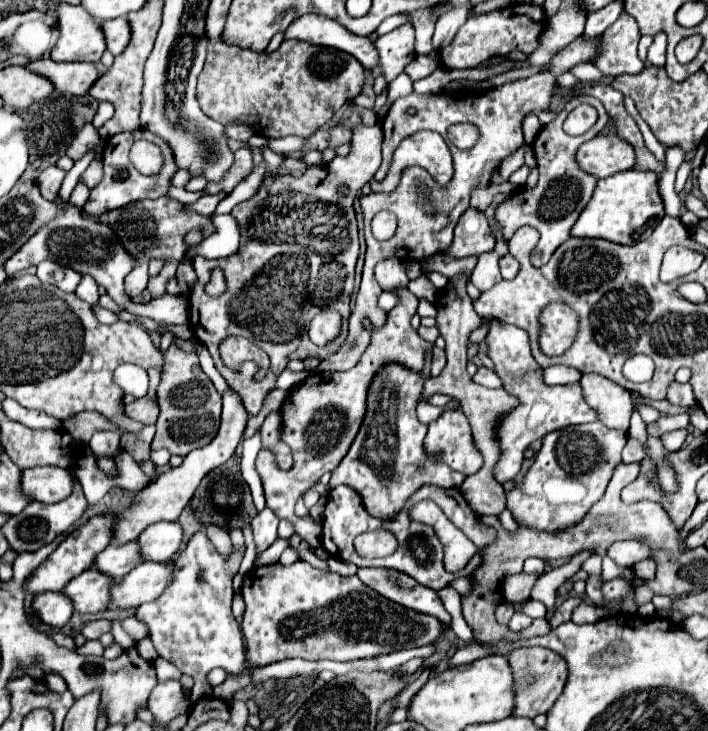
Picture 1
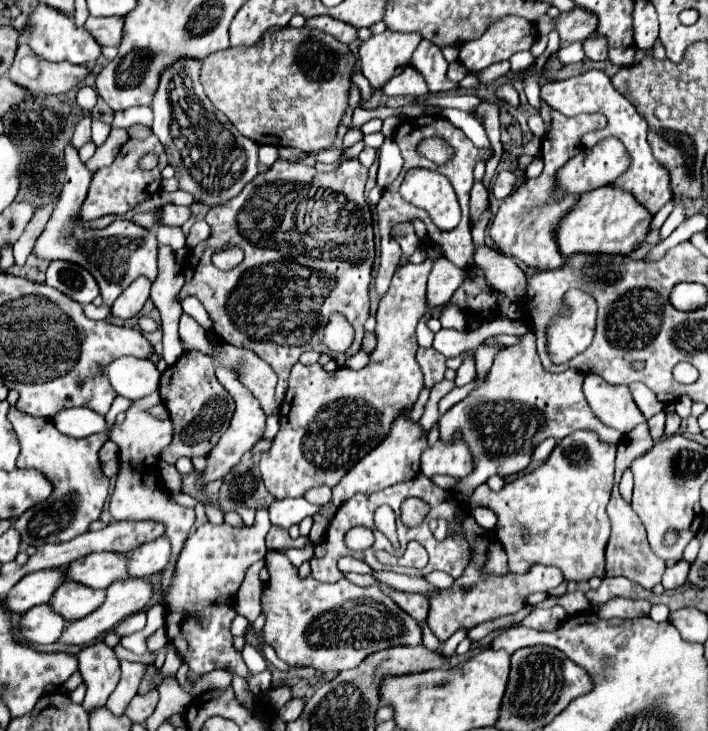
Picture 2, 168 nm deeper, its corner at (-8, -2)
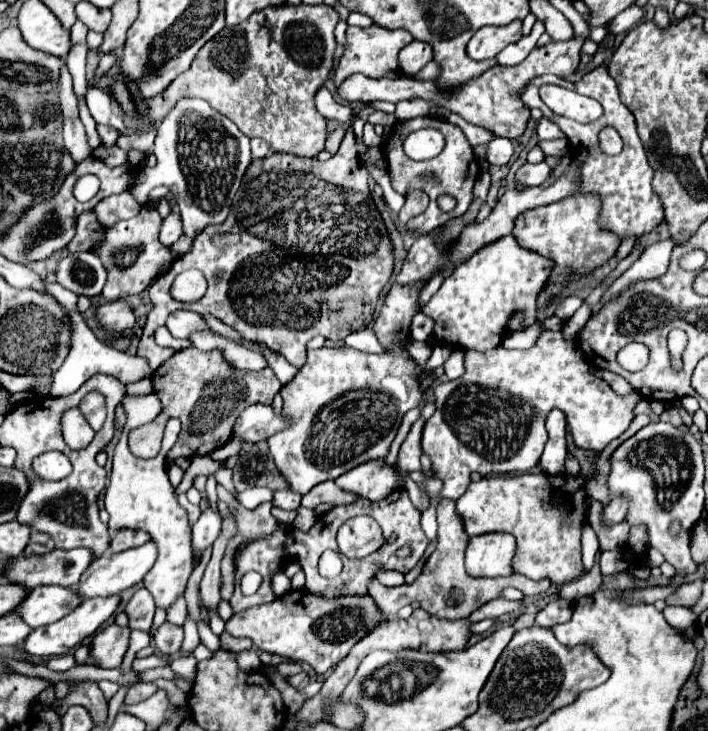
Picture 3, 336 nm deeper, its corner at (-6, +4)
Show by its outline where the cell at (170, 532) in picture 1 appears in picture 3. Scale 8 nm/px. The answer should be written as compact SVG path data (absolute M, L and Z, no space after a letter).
M148 541L140 547L134 547L134 549L128 549L128 551L122 551L122 553L106 553L104 557L90 563L90 569L86 569L86 573L82 573L82 581L76 589L78 589L78 593L82 593L82 599L118 595L124 589L140 583L144 579L144 575L148 573L148 569L154 565L154 561L156 561L154 541Z

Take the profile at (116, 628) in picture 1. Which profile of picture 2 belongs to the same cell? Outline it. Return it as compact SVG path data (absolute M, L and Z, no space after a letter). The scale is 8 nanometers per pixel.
M160 627L156 633L152 633L148 639L146 639L146 645L148 645L148 651L158 651L162 645L166 645L168 639L166 639L166 631L164 627Z

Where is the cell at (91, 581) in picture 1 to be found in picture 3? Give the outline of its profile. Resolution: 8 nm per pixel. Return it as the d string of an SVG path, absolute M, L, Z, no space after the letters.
M40 585L38 589L32 589L32 593L28 593L28 597L14 611L26 621L26 625L36 629L66 617L80 603L82 599L76 589L66 589L60 585Z

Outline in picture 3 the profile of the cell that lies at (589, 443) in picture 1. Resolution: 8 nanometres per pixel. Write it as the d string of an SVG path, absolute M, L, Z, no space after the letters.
M576 449L572 451L580 465L582 473L578 477L566 477L564 485L560 485L562 477L552 477L544 473L516 473L516 475L492 475L484 477L478 483L470 483L466 495L462 495L456 501L458 515L462 517L464 531L468 537L476 537L482 533L494 533L494 531L504 531L516 537L518 551L514 557L514 571L522 573L534 581L540 579L550 579L556 585L574 581L582 575L582 553L580 553L580 537L582 537L582 523L586 521L586 479L594 471L594 461L596 453L594 451L584 451Z

